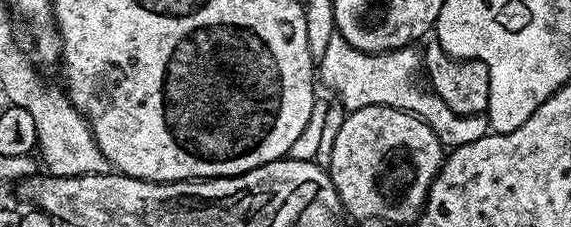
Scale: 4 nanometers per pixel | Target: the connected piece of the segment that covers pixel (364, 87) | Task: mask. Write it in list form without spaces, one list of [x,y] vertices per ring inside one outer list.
[[[336,36],[329,40],[329,48],[325,48],[325,56],[318,59],[317,74],[329,89],[335,93],[334,97],[343,105],[344,111],[360,110],[370,106],[388,106],[398,110],[406,110],[412,114],[418,114],[424,122],[429,123],[436,130],[444,147],[454,148],[461,144],[473,144],[473,140],[481,140],[481,136],[489,133],[489,123],[486,117],[475,115],[458,115],[451,112],[444,100],[438,98],[434,92],[422,94],[415,87],[415,73],[419,70],[419,54],[415,48],[404,48],[401,50],[390,50],[384,54],[360,54],[358,50],[351,49],[347,41]]]

